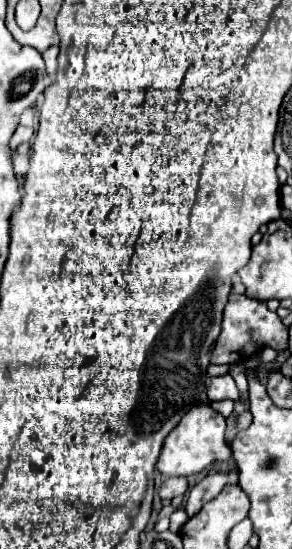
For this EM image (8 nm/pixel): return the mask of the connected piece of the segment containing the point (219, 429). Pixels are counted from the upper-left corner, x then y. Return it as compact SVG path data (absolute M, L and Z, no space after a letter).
M209 404L193 406L183 420L179 420L177 428L173 428L167 434L167 440L163 442L163 452L159 454L157 460L157 470L163 476L183 476L188 477L191 474L199 474L213 462L227 462L229 470L235 470L235 462L231 460L231 448L225 444L225 418L215 412Z

